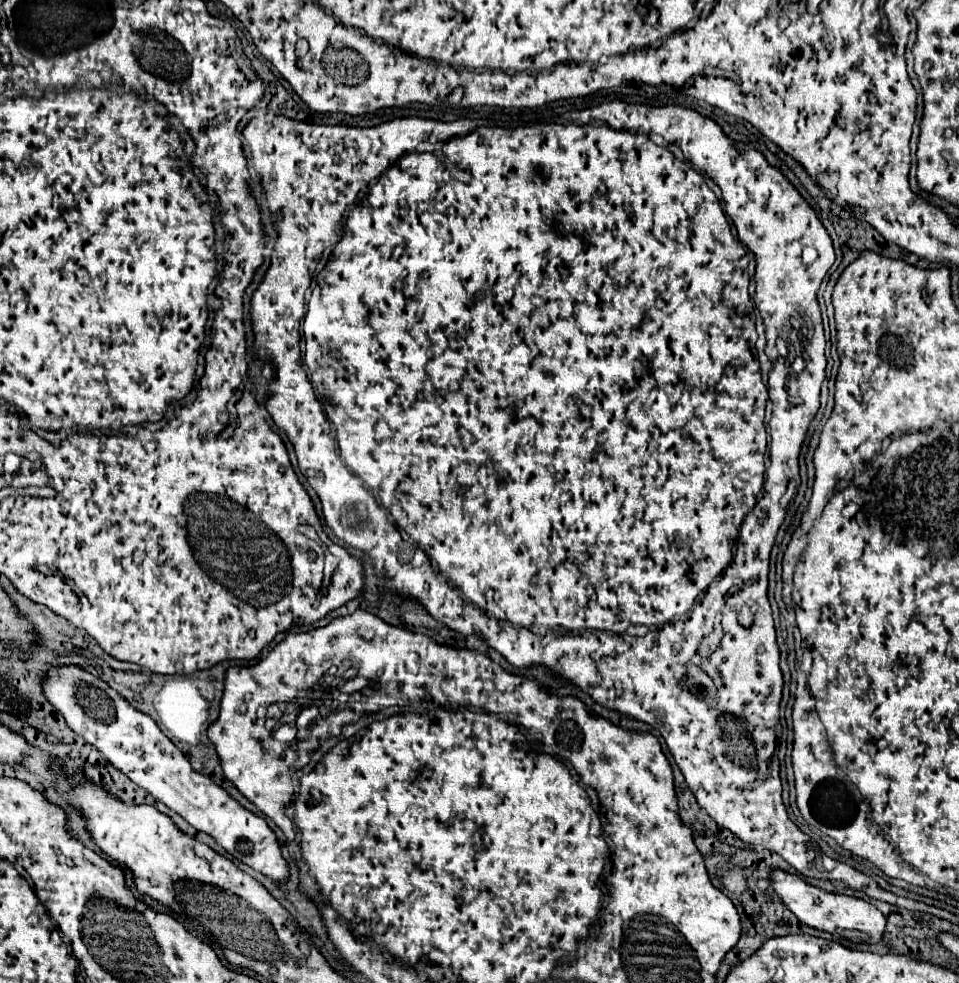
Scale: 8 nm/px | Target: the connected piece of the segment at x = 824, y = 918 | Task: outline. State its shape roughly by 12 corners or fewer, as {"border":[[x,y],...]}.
{"border":[[770,870],[774,894],[812,928],[878,942],[886,918],[838,896]]}

